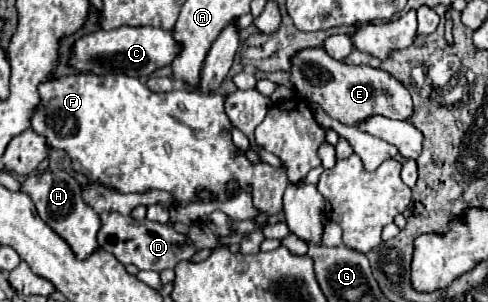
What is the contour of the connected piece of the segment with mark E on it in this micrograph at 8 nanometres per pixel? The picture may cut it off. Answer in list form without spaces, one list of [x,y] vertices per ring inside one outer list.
[[[322,48],[302,50],[292,60],[292,82],[306,102],[320,104],[330,118],[346,126],[358,126],[370,116],[410,120],[414,114],[410,92],[394,76],[372,66],[346,66],[344,62],[330,58]]]

